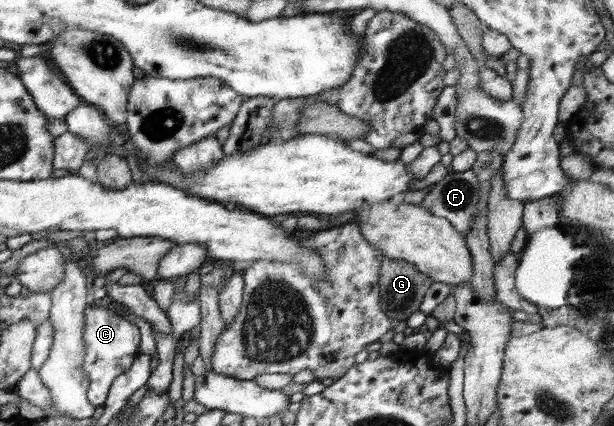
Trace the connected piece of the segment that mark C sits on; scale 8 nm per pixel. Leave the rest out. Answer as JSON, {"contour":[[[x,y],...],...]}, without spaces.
{"contour":[[[92,304],[85,309],[84,319],[85,359],[82,368],[90,379],[88,400],[100,408],[107,399],[115,377],[125,373],[139,355],[140,333],[137,325],[127,321],[119,313]]]}

